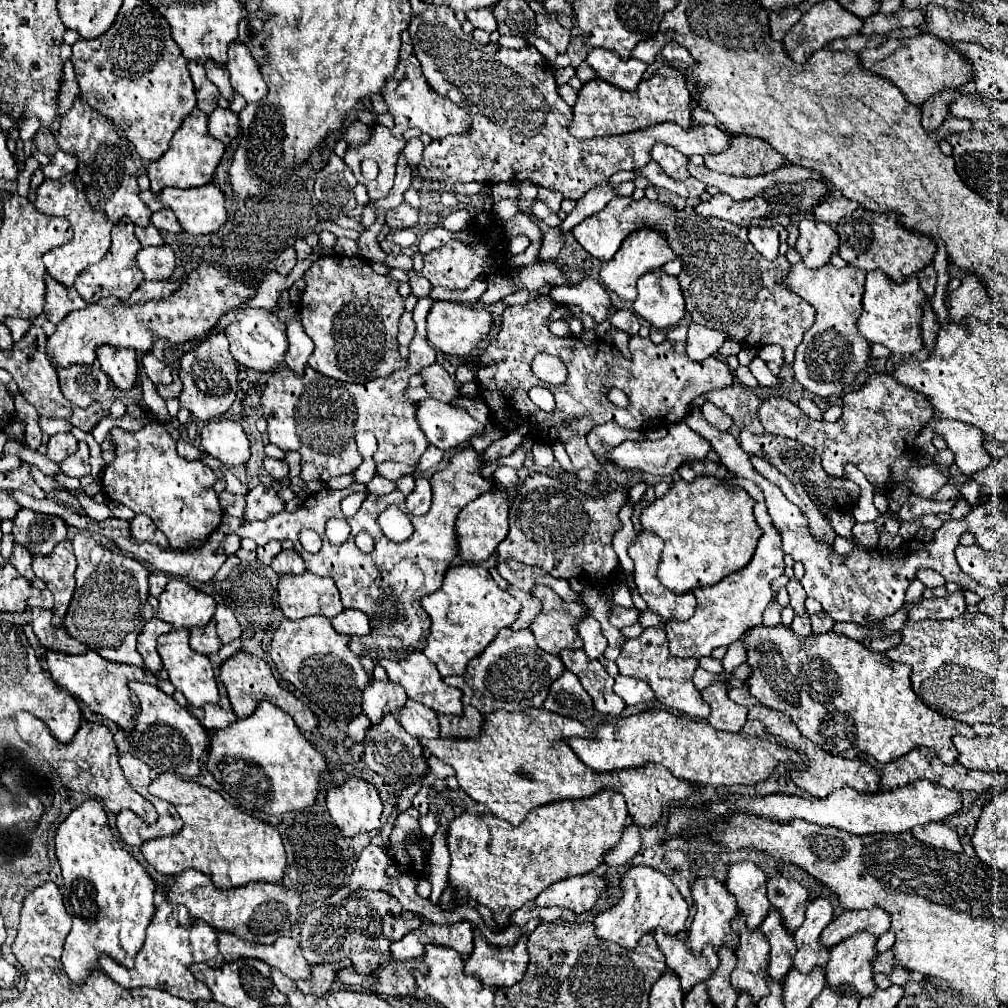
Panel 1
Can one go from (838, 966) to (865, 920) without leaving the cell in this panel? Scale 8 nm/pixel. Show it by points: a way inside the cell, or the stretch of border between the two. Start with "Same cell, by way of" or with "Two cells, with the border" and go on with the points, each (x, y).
Two cells, with the border (830, 948), (838, 945), (841, 941), (847, 940), (847, 937), (851, 937), (855, 933), (869, 932), (878, 938)

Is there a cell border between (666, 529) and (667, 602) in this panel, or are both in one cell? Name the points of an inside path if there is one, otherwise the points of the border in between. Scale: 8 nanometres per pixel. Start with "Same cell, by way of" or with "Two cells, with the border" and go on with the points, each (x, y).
Two cells, with the border (643, 530), (654, 533), (664, 543), (664, 549), (660, 558), (659, 581), (669, 591), (676, 594), (693, 592)

